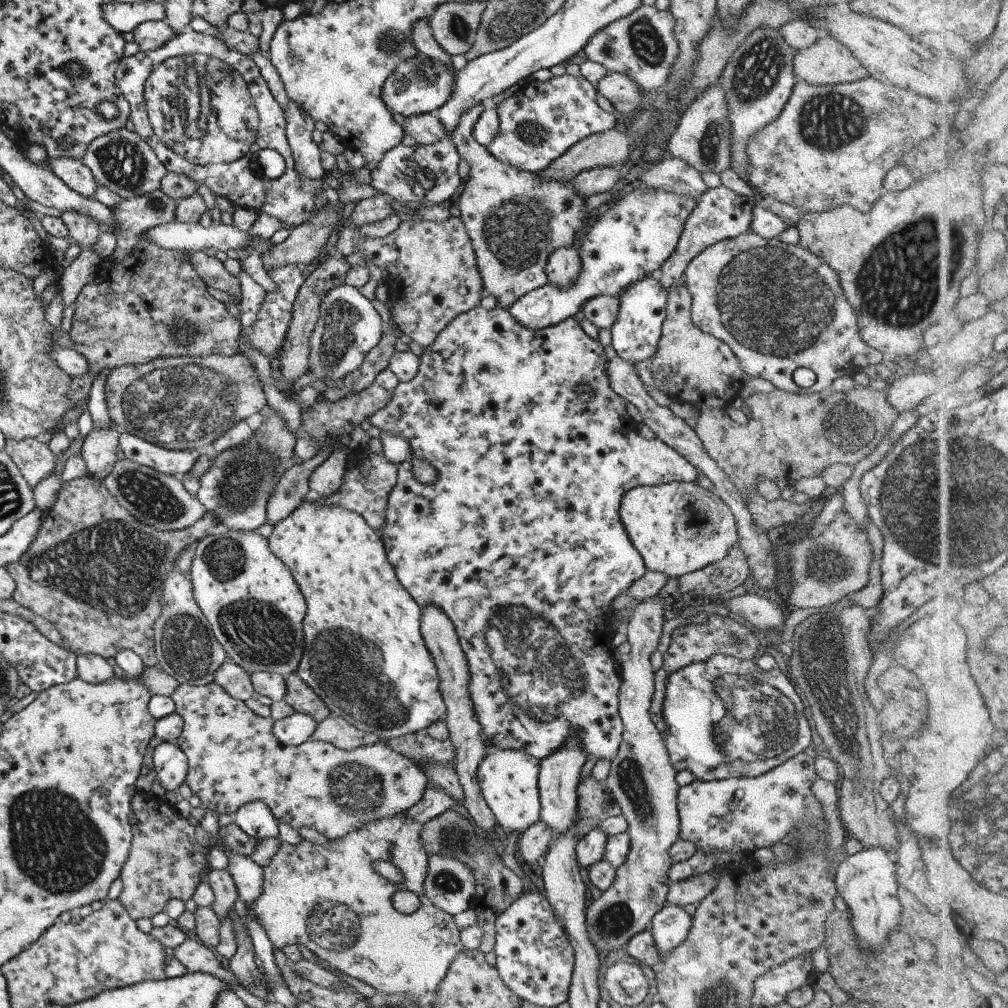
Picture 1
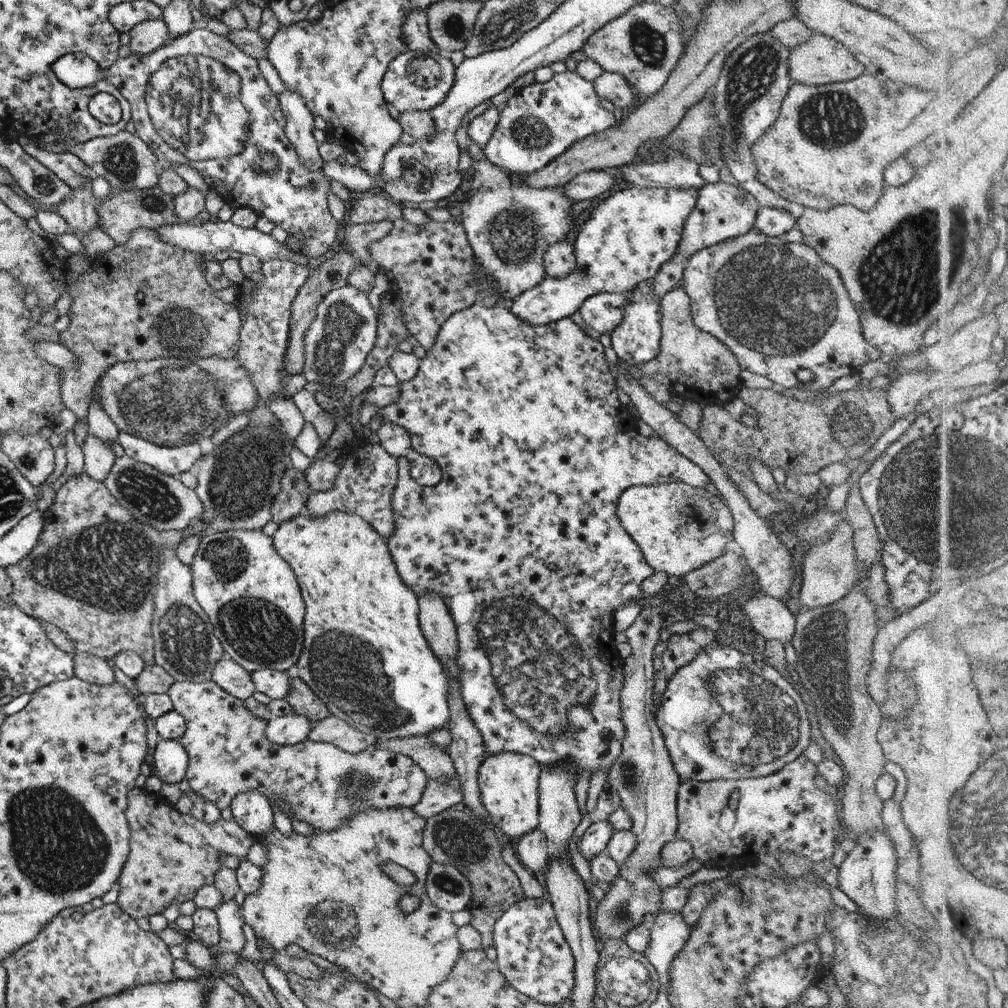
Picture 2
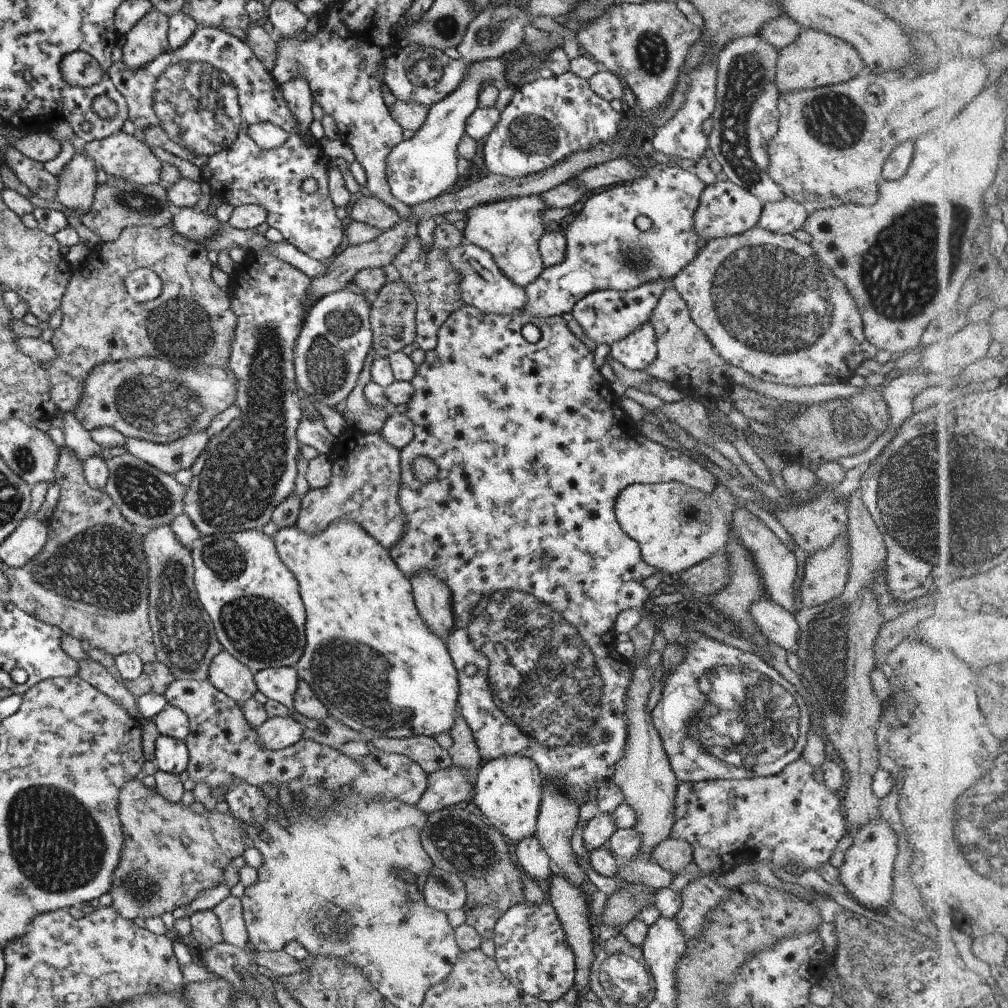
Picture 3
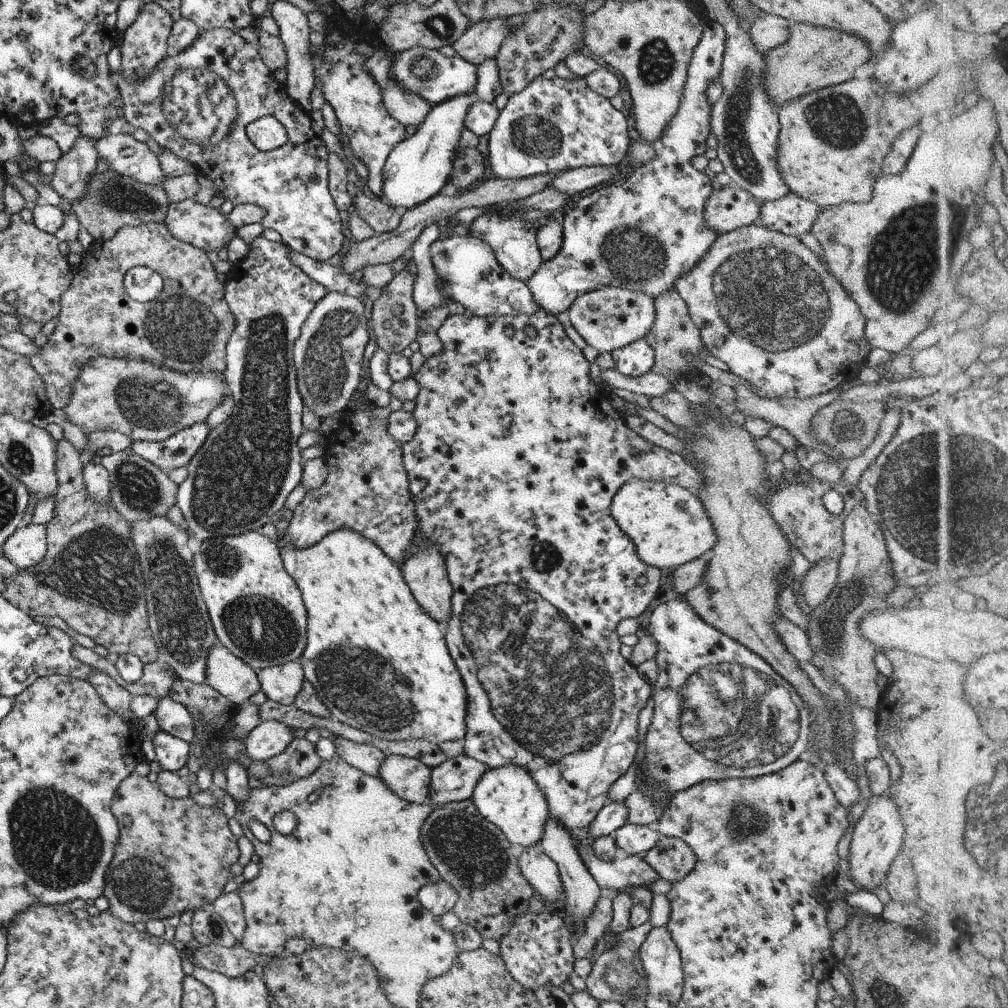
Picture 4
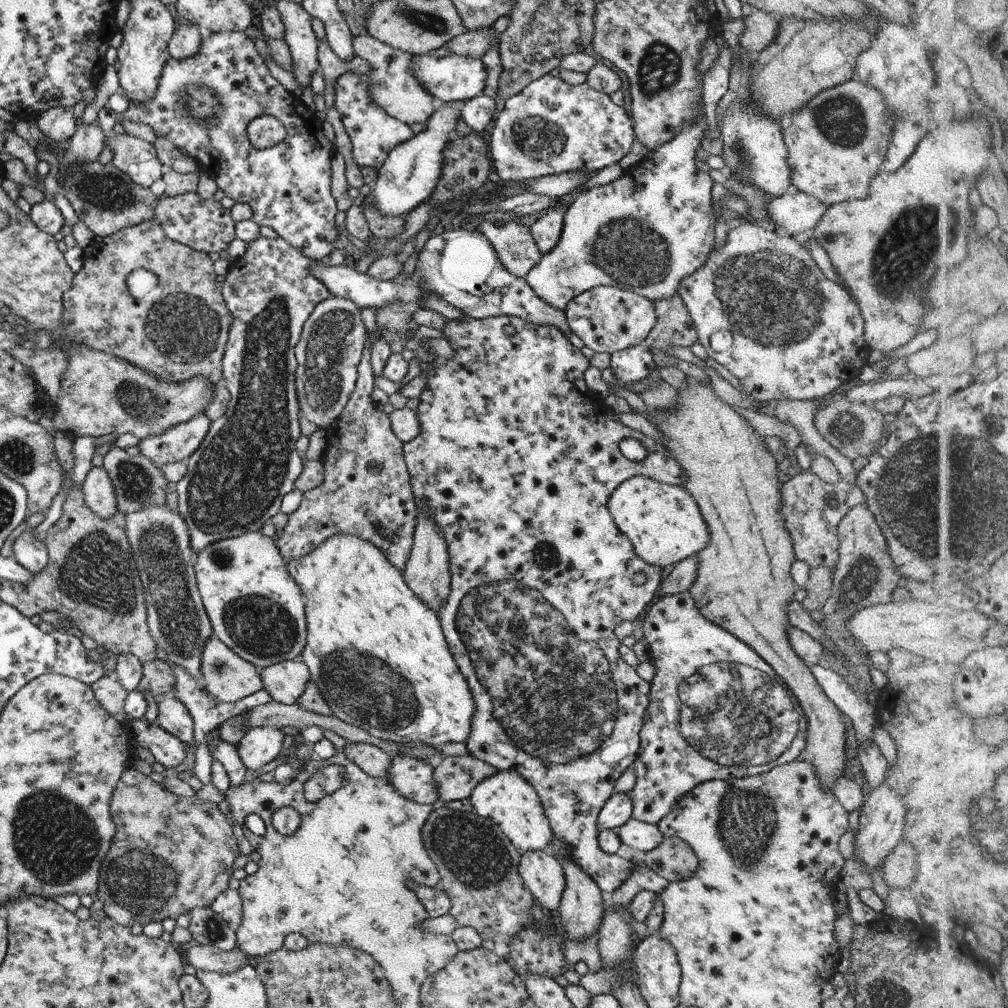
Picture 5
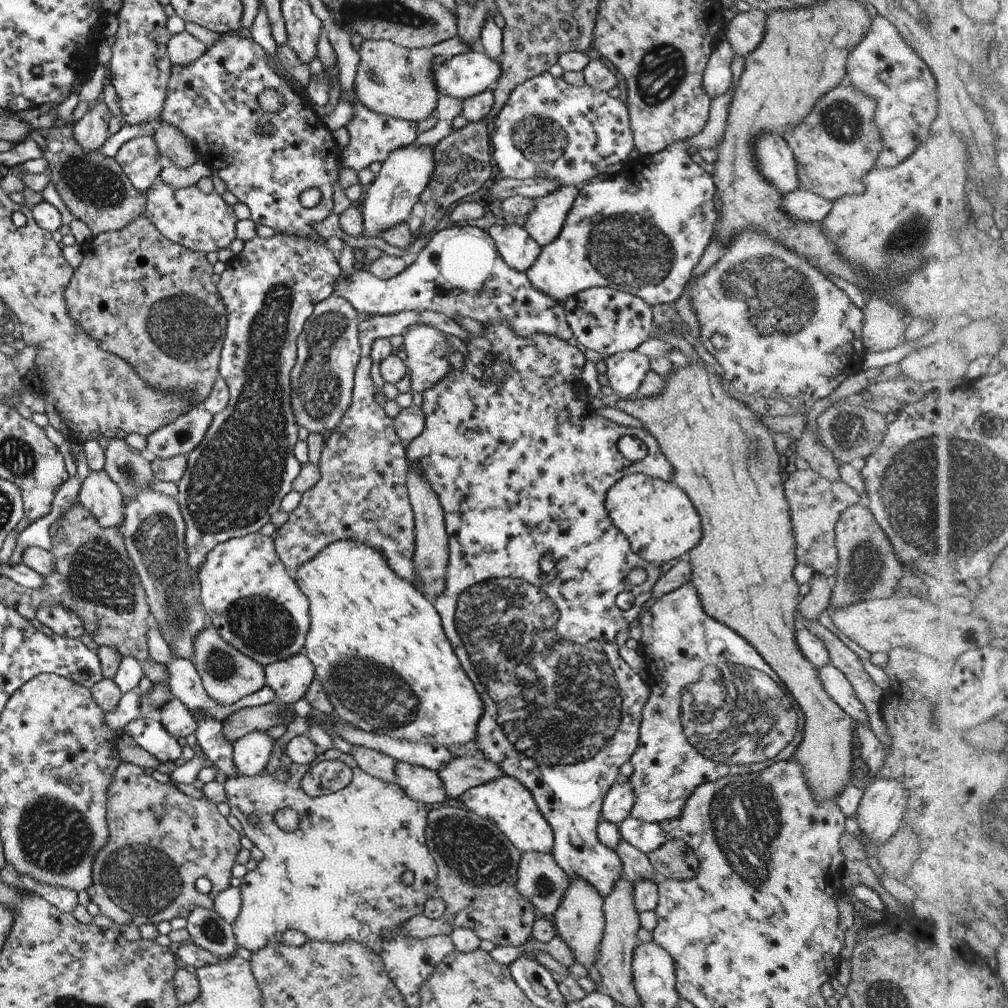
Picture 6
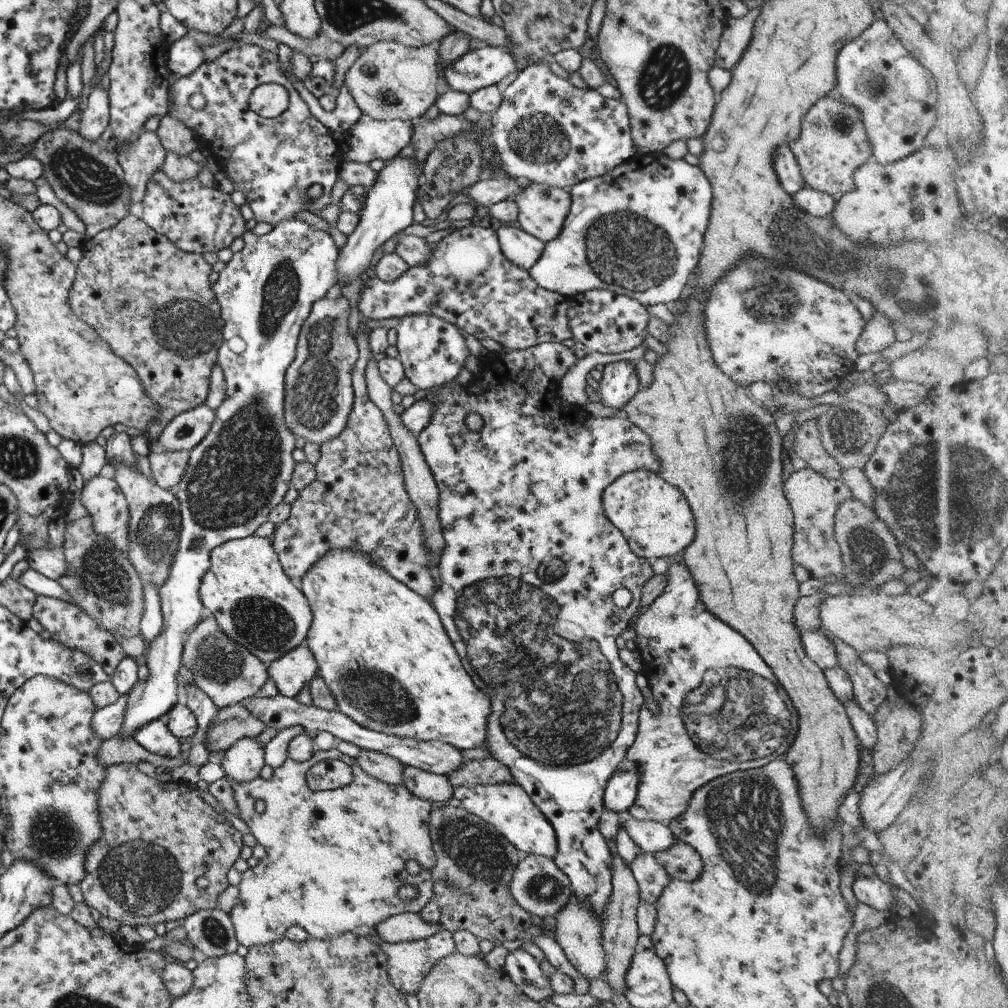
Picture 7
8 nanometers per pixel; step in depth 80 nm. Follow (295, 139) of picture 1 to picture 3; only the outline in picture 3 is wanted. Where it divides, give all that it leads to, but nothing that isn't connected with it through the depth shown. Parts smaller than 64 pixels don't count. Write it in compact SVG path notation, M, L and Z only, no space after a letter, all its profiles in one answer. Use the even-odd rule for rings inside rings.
M291 79L278 85L279 92L290 110L291 116L298 123L298 132L305 137L309 135L309 124L313 121L311 115L312 92L305 80Z

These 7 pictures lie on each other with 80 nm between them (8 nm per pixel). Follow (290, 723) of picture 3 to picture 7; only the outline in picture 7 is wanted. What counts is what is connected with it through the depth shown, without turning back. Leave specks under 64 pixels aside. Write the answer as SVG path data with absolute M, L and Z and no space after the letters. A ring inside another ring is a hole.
M243 737L236 740L224 752L219 765L228 781L244 783L253 780L263 763L264 746L257 737Z

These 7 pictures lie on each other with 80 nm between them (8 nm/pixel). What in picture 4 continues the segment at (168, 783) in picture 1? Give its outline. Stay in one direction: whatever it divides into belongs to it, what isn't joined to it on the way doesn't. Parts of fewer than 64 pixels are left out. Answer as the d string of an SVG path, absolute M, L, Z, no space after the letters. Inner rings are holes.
M158 730L153 736L153 746L154 760L162 771L173 773L174 770L179 770L186 764L190 748L185 741Z

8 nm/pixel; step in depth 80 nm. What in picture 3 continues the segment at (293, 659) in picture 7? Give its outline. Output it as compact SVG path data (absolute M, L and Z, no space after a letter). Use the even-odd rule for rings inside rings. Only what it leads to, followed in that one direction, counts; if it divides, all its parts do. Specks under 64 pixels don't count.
M291 667L266 668L253 674L257 693L268 699L280 702L292 710L292 696L297 681L296 672Z

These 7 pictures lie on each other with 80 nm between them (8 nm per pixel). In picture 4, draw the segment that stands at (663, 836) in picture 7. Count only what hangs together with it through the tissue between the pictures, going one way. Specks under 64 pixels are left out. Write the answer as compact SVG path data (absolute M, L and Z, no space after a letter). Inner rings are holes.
M625 823L611 834L615 846L628 855L642 855L656 843L658 832L652 826Z

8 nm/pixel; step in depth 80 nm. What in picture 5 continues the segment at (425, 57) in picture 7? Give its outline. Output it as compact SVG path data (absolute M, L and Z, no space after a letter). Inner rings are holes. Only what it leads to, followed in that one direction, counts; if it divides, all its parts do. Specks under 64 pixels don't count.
M483 27L474 31L465 31L449 40L449 42L445 42L442 46L448 48L450 54L454 53L455 55L480 60L492 45L492 41L498 42L499 34L492 30L491 27ZM367 33L352 37L352 51L354 56L359 56L369 63L373 72L369 74L369 88L372 101L381 107L389 116L409 126L427 120L433 110L433 97L425 92L415 77L408 70L411 57L409 53L395 50Z

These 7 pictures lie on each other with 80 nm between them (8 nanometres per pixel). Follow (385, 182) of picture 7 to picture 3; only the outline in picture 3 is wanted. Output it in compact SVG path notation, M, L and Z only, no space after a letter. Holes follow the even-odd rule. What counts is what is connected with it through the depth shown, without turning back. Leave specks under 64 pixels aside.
M503 55L467 63L457 88L428 108L424 123L412 138L391 148L386 156L385 176L389 192L399 202L410 207L425 203L455 184L457 176L461 175L461 162L455 149L464 134L467 117L477 107L480 88L483 85L503 86L509 66L510 62Z

